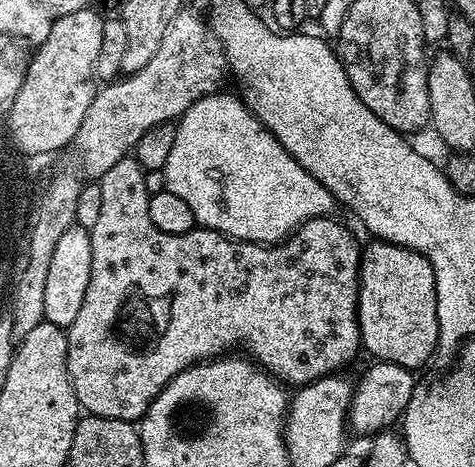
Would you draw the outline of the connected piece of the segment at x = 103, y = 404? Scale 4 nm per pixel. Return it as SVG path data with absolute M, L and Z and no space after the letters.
M126 157L115 161L107 173L99 177L101 185L101 204L99 217L95 225L89 228L91 237L91 281L87 285L87 297L83 297L83 305L79 308L79 314L69 328L67 334L67 369L69 380L75 389L77 406L82 412L99 417L111 417L112 419L127 419L137 421L144 413L153 399L167 386L179 373L183 373L196 363L203 363L206 359L215 359L226 353L232 352L236 343L242 343L246 347L248 358L252 359L259 367L264 367L270 375L276 377L282 384L304 385L314 383L325 375L336 375L353 358L357 351L362 350L361 330L357 320L357 290L359 289L359 277L361 276L361 252L362 244L357 244L357 239L341 223L336 223L336 218L326 217L312 219L302 227L297 228L288 239L282 239L280 243L266 245L263 243L239 243L235 239L229 239L226 235L220 235L218 231L194 229L182 235L163 233L163 229L155 229L149 212L149 194L144 184L145 168L136 157Z

